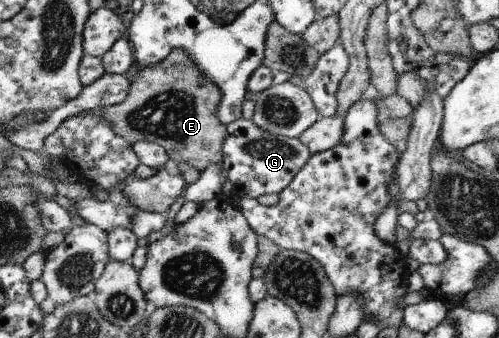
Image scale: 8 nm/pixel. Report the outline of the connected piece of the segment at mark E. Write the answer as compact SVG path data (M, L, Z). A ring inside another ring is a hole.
M176 49L160 63L139 68L136 80L131 82L127 97L121 103L82 114L92 113L98 118L103 118L118 136L125 137L131 145L142 140L158 143L164 147L170 159L179 163L187 162L202 172L211 163L218 163L221 166L223 159L221 150L227 135L227 126L217 117L217 106L220 102L221 89L197 68L189 53Z

